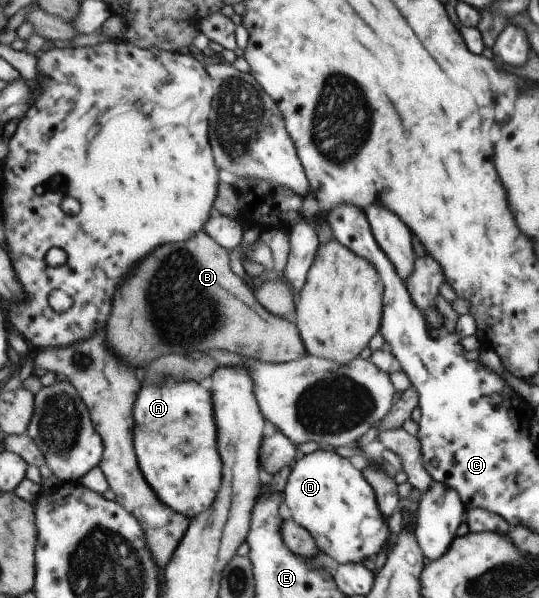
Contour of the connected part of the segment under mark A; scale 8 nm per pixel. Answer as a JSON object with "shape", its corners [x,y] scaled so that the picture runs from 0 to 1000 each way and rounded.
{"shape":[[[354,635],[319,639],[302,649],[263,645],[247,692],[258,776],[288,826],[343,866],[356,868],[380,856],[399,836],[412,798],[388,652]]]}

